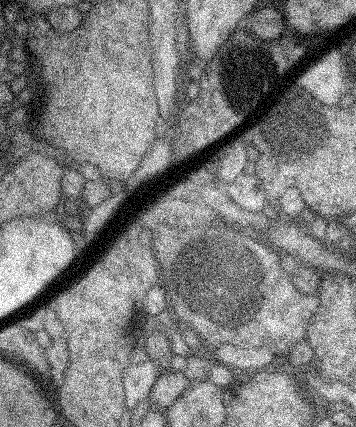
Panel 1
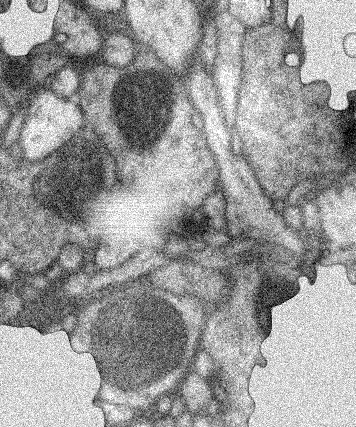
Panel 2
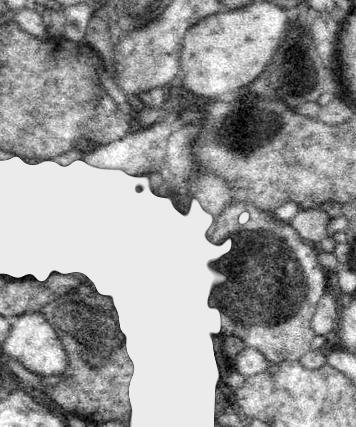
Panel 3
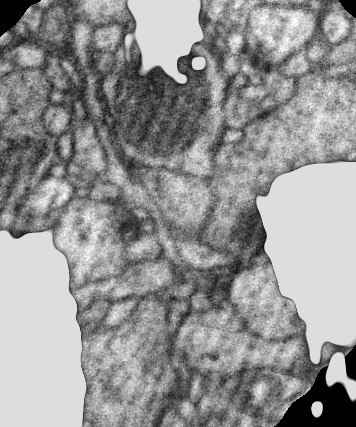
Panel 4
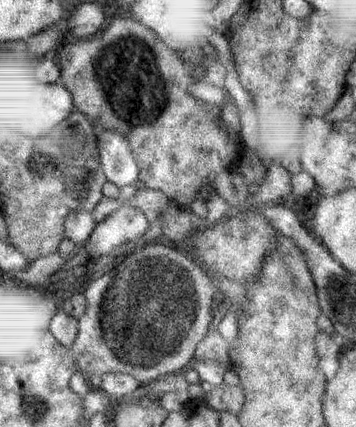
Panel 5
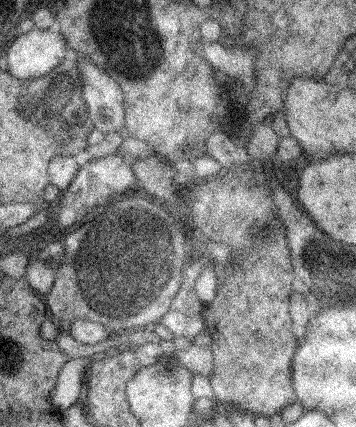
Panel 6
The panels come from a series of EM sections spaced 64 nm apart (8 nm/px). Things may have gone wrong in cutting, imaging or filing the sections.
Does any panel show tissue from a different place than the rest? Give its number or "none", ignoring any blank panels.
none

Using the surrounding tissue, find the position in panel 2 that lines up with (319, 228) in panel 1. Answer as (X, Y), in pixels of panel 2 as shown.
(40, 285)

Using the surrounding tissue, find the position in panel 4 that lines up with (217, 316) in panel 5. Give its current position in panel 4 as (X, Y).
(220, 141)

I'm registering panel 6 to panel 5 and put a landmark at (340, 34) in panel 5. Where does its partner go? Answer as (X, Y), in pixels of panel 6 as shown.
(336, 1)

